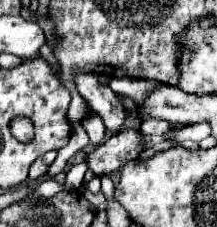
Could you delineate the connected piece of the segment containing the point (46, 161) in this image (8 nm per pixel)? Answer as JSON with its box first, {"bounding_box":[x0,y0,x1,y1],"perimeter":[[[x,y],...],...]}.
{"bounding_box":[29,151,57,181],"perimeter":[[[49,151],[49,153],[45,153],[43,157],[39,157],[39,159],[31,165],[31,169],[29,169],[29,179],[31,179],[31,181],[41,179],[41,177],[47,173],[49,165],[55,161],[55,157],[57,157],[57,151]]]}

